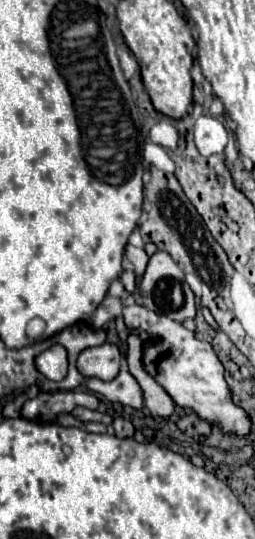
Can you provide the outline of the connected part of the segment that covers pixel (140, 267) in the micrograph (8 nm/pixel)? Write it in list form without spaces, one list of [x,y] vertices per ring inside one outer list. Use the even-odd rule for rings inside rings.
[[[128,244],[128,246],[126,246],[126,258],[134,264],[134,272],[136,272],[138,276],[142,276],[144,270],[146,270],[146,264],[148,264],[148,254],[146,254],[146,250]]]

